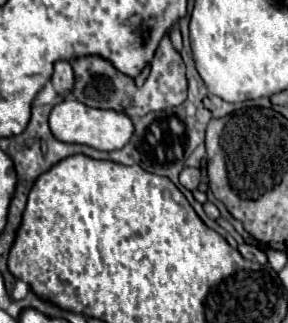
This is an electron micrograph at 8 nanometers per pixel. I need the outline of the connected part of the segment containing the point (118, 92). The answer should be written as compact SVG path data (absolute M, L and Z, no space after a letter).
M162 40L160 50L156 52L152 60L152 68L148 74L148 80L142 88L136 88L134 80L128 76L122 76L112 64L106 64L106 60L98 60L98 56L86 56L82 60L74 60L74 96L90 106L100 110L116 110L124 112L128 116L146 116L150 110L164 110L170 106L178 106L186 100L186 76L184 76L184 62L180 54L172 48L170 40Z

